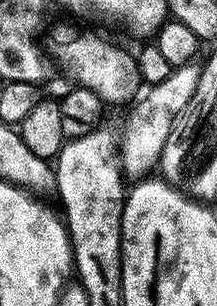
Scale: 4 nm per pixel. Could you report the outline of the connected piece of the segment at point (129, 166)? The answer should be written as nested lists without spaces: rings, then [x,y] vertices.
[[[194,64],[174,68],[163,83],[156,83],[147,89],[146,99],[143,102],[133,103],[134,111],[127,116],[126,127],[122,130],[120,166],[125,173],[127,170],[134,180],[149,175],[146,173],[157,167],[158,157],[164,148],[164,140],[168,140],[168,128],[172,128],[176,112],[180,112],[180,108],[184,108],[184,104],[192,96],[198,83],[198,72],[199,67]]]

